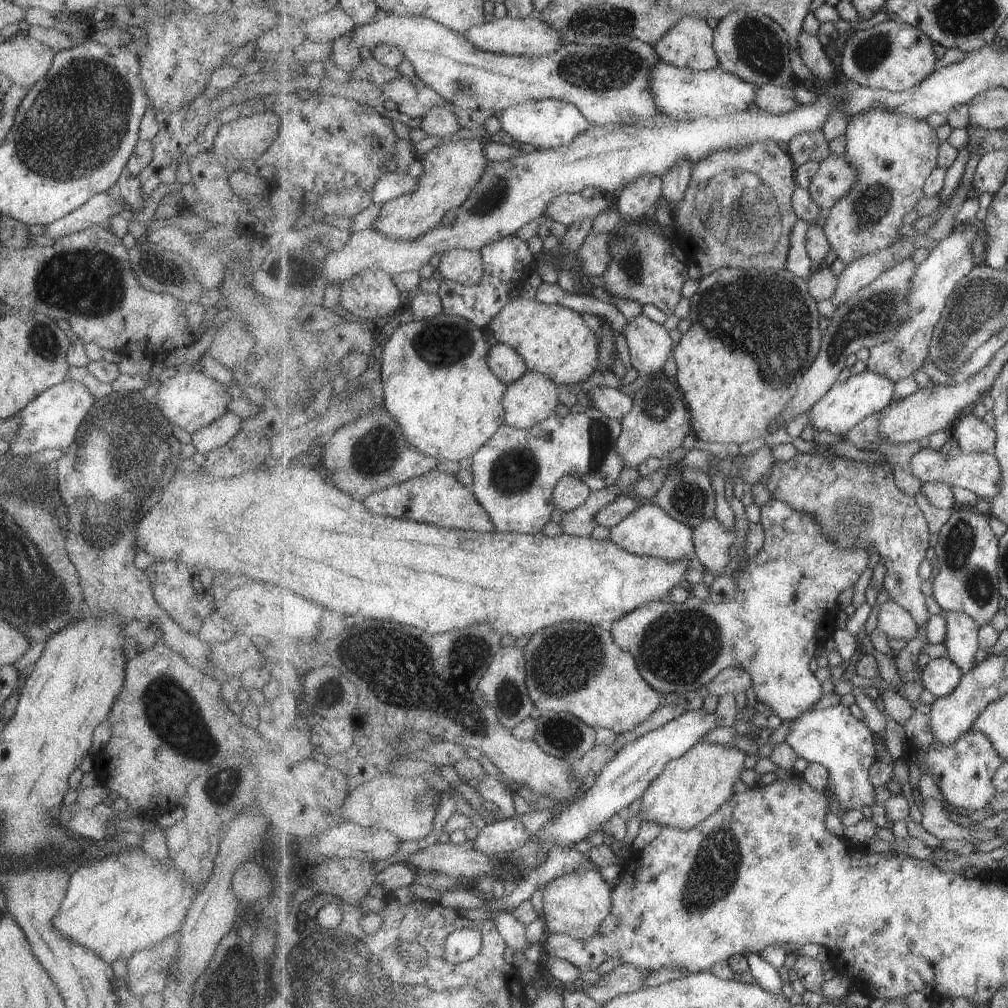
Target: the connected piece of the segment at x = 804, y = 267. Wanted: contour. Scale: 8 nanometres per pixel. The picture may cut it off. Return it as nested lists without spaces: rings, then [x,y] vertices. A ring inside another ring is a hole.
[[[799,220],[795,224],[793,236],[791,236],[791,248],[786,269],[799,277],[811,276],[816,269],[806,248],[807,232],[810,229],[811,223],[805,220]]]

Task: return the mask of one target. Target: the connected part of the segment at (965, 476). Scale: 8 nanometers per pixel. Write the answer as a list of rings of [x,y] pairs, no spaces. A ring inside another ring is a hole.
[[[922,448],[910,460],[911,470],[922,482],[947,482],[950,486],[957,486],[969,490],[976,497],[991,501],[1003,490],[1003,470],[997,456],[991,453],[959,454],[955,458],[945,458],[941,452],[933,448]]]

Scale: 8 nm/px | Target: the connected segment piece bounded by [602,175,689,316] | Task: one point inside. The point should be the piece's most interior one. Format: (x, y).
(643, 268)

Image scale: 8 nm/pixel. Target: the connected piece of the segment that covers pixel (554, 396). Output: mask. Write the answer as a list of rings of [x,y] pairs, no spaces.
[[[528,370],[519,380],[508,385],[506,396],[503,397],[506,406],[506,423],[518,429],[530,429],[546,421],[559,406],[557,385],[547,375]]]

